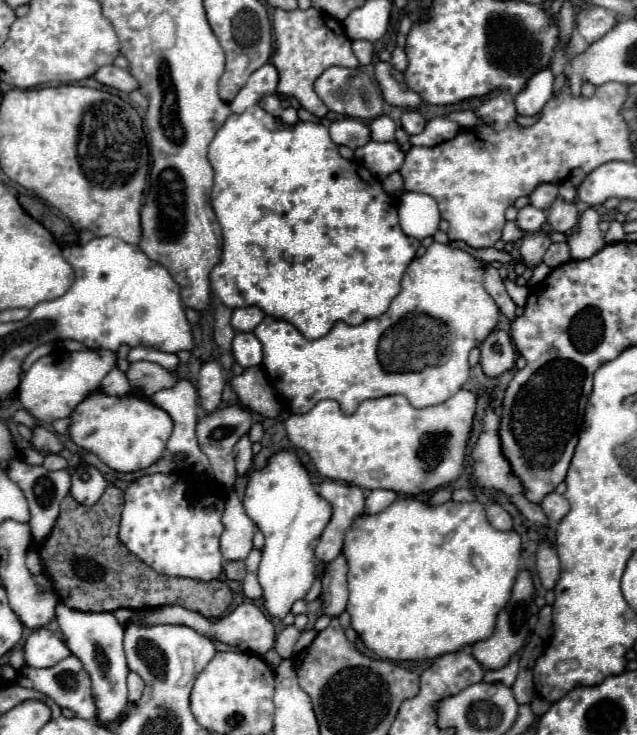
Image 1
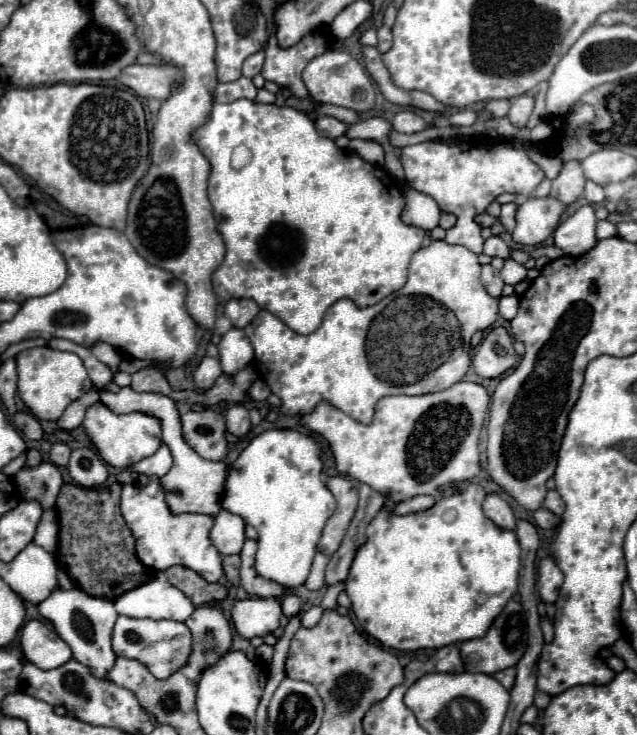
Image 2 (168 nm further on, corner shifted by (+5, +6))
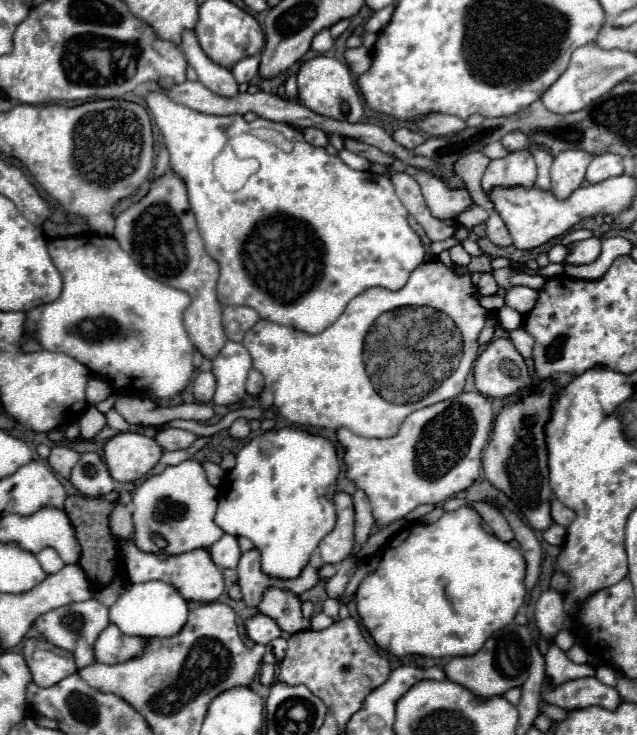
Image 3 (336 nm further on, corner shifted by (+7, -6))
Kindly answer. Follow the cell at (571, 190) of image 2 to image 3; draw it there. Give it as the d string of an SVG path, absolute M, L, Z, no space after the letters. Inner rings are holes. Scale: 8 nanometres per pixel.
M563 150L555 154L551 164L551 192L563 200L573 190L577 190L585 180L589 160L591 154L585 150Z

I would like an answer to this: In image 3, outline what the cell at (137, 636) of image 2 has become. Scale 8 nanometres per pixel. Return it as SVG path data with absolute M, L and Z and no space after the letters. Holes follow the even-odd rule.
M109 624L95 640L93 652L95 660L103 664L119 664L131 660L133 656L141 656L147 640L137 636L125 636L119 632L115 624Z

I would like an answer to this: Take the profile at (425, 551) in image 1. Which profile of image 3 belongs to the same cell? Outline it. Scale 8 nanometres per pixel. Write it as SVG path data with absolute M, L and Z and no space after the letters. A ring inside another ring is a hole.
M463 506L459 510L445 512L433 524L413 522L409 524L409 532L405 524L405 528L399 530L399 536L383 548L377 570L361 582L355 602L363 624L379 648L391 652L393 656L421 654L431 658L453 658L479 652L493 632L511 624L525 602L525 592L523 554L511 544L487 534L481 526L479 512Z

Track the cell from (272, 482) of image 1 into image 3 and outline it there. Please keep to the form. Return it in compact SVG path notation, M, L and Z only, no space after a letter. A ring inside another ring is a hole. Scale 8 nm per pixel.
M289 426L263 432L249 440L237 452L235 468L221 482L215 524L225 534L245 536L255 544L255 548L261 548L261 568L269 576L297 578L303 566L309 562L321 538L333 530L335 524L333 496L337 492L339 470L341 470L339 454L331 440Z

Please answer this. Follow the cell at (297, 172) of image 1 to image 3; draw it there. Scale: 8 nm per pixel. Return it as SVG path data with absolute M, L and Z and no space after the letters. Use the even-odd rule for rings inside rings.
M167 78L157 80L157 90L145 96L145 104L151 114L155 112L155 124L165 136L171 170L187 186L189 204L205 240L205 250L219 264L221 274L217 282L217 294L223 306L251 306L265 320L317 334L333 324L343 314L349 300L365 288L383 286L389 290L399 290L405 286L409 274L419 264L423 264L425 248L409 226L407 210L397 198L387 176L373 174L371 170L359 172L349 168L339 156L331 156L325 152L325 148L305 142L301 130L289 124L265 118L245 122L239 114L209 116L195 112L167 96L171 84L173 82ZM265 130L273 130L287 138L293 144L291 152L285 152L277 144L265 140ZM225 146L231 146L235 154L239 152L239 156L259 162L257 172L253 172L247 178L247 184L235 192L227 192L213 174L213 162ZM317 262L323 262L321 274L317 274Z

